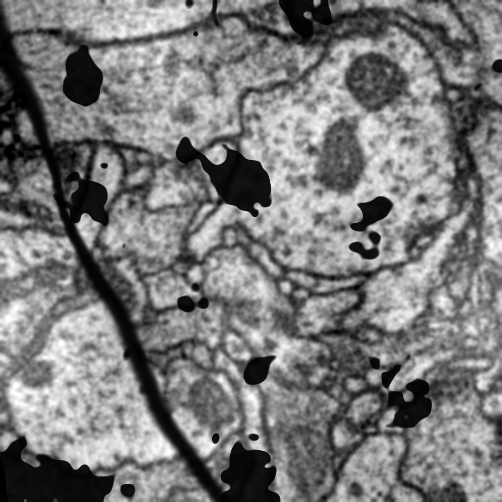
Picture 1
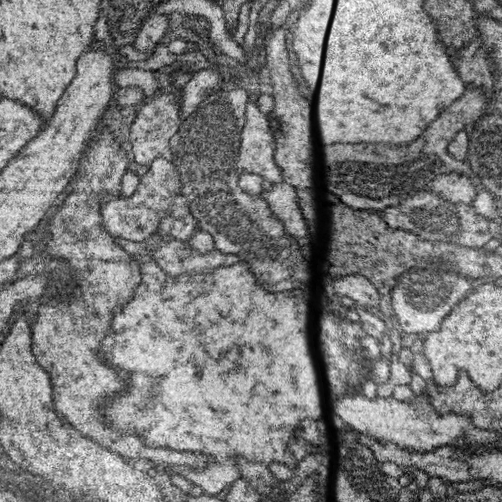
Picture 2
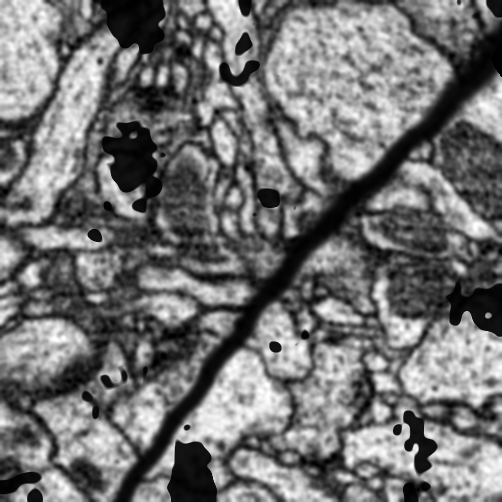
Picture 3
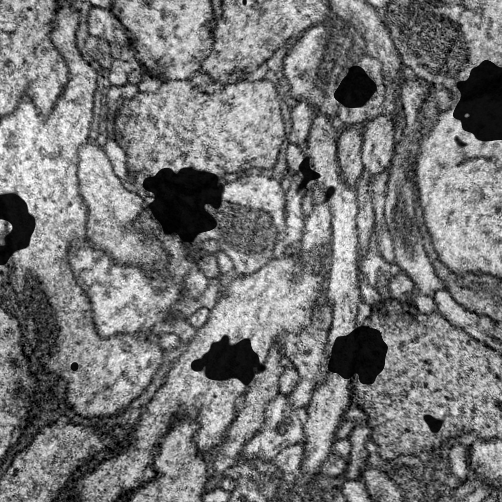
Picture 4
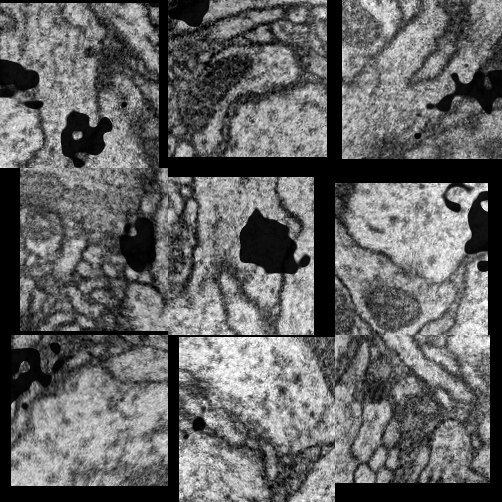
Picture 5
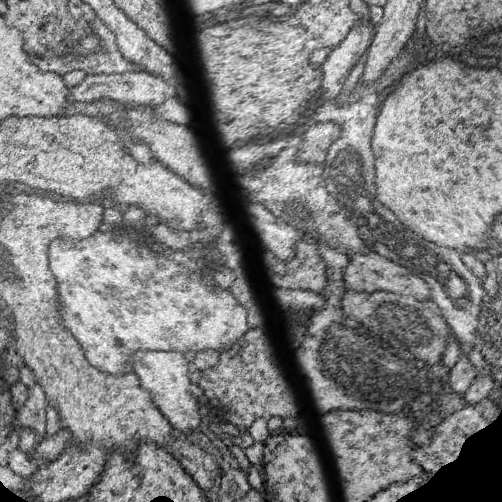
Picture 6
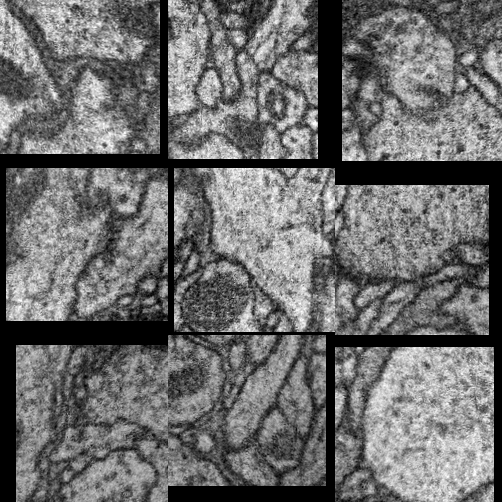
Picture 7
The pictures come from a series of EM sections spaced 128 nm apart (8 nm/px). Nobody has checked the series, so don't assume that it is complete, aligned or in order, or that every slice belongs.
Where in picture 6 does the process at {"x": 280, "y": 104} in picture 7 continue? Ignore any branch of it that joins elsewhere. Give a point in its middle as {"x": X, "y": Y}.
{"x": 143, "y": 88}

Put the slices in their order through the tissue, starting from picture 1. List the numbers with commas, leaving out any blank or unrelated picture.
1, 5, 2, 3, 6, 4, 7

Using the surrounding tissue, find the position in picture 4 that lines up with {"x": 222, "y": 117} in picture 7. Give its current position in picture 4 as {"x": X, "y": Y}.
{"x": 237, "y": 396}

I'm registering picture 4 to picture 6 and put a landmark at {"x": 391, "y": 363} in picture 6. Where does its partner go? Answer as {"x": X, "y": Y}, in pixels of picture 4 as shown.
{"x": 348, "y": 58}

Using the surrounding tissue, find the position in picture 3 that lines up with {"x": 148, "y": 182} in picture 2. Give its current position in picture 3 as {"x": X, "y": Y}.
{"x": 125, "y": 232}

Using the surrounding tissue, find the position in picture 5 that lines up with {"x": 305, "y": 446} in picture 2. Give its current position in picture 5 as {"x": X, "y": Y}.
{"x": 190, "y": 391}

